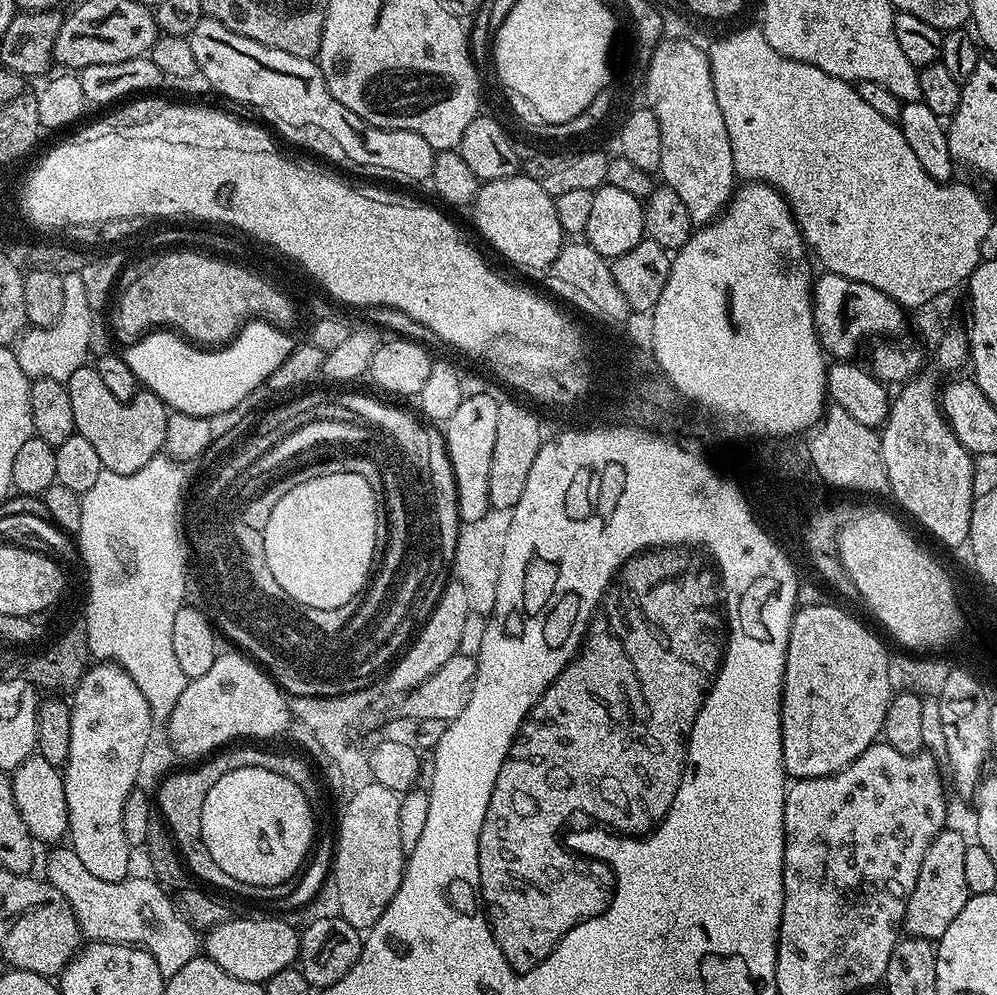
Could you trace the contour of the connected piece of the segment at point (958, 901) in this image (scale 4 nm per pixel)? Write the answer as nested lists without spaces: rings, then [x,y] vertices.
[[[952,826],[945,827],[934,842],[930,842],[930,850],[926,850],[926,858],[922,858],[922,870],[918,870],[918,882],[914,882],[914,890],[906,902],[902,928],[907,935],[939,942],[950,922],[958,918],[970,895],[965,873],[968,846],[969,841],[964,840],[963,834],[955,832]]]

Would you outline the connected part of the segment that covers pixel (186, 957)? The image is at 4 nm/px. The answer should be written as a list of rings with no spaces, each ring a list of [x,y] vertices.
[[[56,846],[49,852],[46,879],[64,895],[89,941],[142,947],[158,962],[158,970],[166,978],[178,974],[201,951],[198,932],[180,916],[175,899],[155,879],[133,875],[127,880],[102,882],[78,862],[71,846]]]

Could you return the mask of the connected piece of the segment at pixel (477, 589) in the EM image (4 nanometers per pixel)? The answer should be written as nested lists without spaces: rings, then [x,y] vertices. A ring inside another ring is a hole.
[[[489,509],[487,515],[478,522],[462,522],[458,541],[451,551],[453,579],[466,589],[470,610],[480,616],[491,615],[494,599],[497,598],[497,580],[500,577],[502,549],[506,544],[507,531],[510,530],[511,509]]]

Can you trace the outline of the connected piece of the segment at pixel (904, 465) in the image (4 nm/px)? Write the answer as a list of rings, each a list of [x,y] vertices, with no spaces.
[[[925,374],[917,375],[915,378],[909,379],[899,390],[900,393],[891,397],[888,405],[888,417],[883,422],[882,431],[879,433],[880,453],[882,454],[882,462],[886,466],[886,474],[888,475],[888,486],[891,495],[896,495],[896,500],[933,536],[936,540],[941,540],[944,544],[961,544],[963,545],[968,539],[968,531],[970,530],[970,514],[972,513],[972,502],[978,495],[978,487],[976,488],[976,468],[972,465],[974,456],[968,452],[966,446],[955,437],[955,432],[948,424],[947,418],[941,408],[941,397],[938,395],[938,384],[931,380]]]

